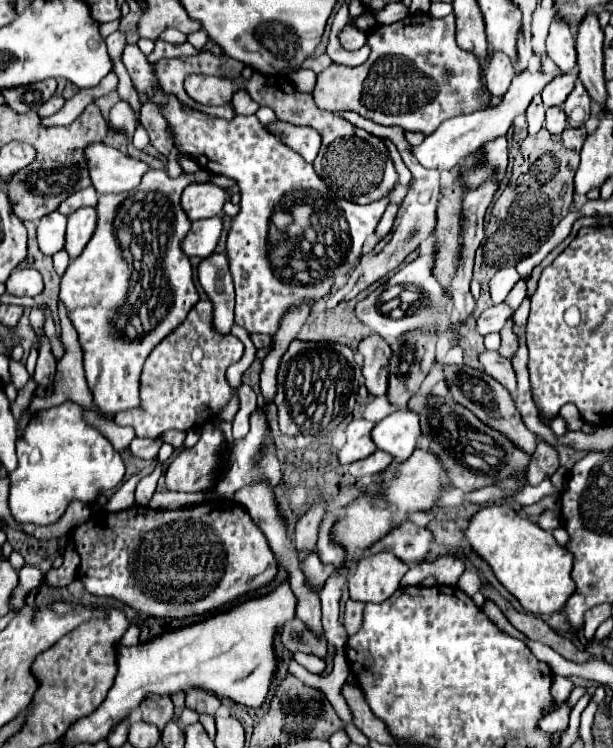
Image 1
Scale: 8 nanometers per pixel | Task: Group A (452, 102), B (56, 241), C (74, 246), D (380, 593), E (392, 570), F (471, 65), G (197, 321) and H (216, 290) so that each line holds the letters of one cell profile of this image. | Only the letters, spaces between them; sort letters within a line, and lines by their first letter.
A F
B
C
D E
G
H

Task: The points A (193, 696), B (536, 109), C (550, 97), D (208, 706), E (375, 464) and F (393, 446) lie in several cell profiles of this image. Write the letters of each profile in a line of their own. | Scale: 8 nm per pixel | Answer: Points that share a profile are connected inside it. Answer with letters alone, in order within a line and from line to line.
A D
B
C
E
F

